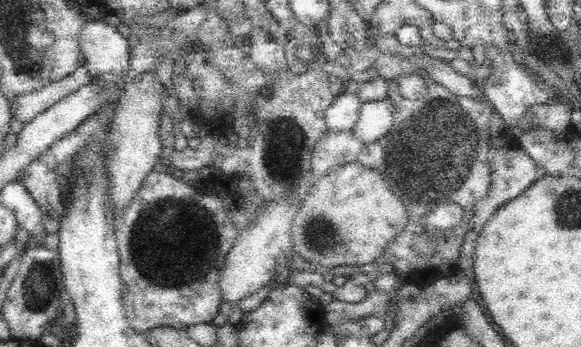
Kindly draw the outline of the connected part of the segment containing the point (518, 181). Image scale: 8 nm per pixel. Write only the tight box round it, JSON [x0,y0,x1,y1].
[471,140,546,232]

